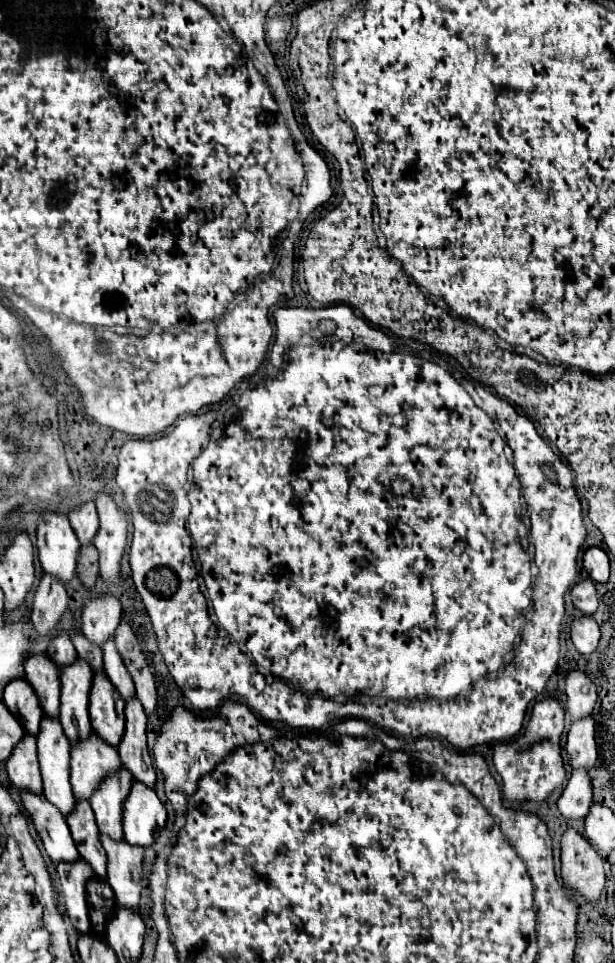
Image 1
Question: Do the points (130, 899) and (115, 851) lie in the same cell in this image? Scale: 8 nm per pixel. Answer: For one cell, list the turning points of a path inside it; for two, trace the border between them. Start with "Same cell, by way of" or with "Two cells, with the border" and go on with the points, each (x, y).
Same cell, by way of (120, 876)

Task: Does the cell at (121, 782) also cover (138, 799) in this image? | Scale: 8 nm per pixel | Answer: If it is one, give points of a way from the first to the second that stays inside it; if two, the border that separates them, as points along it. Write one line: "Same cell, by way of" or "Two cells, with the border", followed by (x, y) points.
Two cells, with the border (124, 840), (124, 803), (125, 800), (128, 799), (129, 792), (132, 790), (133, 780)

